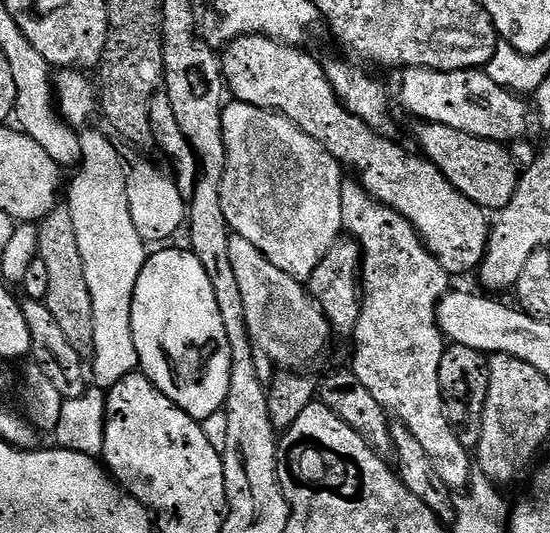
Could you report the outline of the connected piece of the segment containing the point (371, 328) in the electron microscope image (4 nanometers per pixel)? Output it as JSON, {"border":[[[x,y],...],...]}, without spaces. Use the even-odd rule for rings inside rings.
{"border":[[[344,182],[341,189],[341,213],[343,231],[359,245],[361,252],[361,302],[359,316],[353,332],[355,356],[349,363],[357,381],[373,393],[373,398],[386,409],[388,416],[394,417],[407,427],[409,433],[417,437],[422,448],[429,455],[437,476],[455,493],[462,492],[470,483],[473,474],[473,459],[468,448],[457,441],[457,433],[449,425],[449,417],[443,408],[443,394],[439,370],[445,350],[445,336],[439,330],[439,302],[449,290],[447,270],[428,251],[414,225],[392,207],[384,207],[372,195],[368,195],[358,182]]]}

